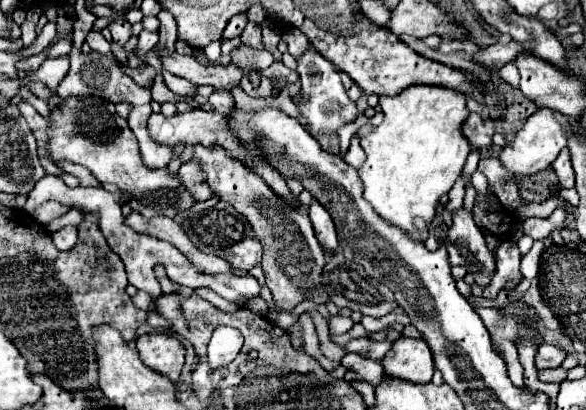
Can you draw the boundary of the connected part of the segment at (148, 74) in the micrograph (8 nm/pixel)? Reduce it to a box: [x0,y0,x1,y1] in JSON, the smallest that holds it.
[119,63,156,88]

